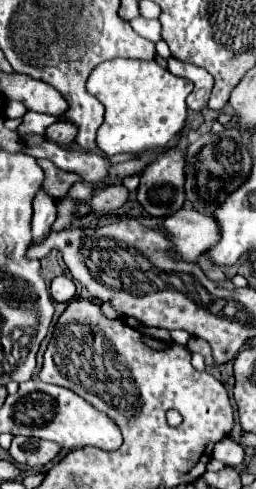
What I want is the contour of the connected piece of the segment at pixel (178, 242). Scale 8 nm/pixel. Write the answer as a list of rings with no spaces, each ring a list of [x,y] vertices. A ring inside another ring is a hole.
[[[180,209],[162,221],[170,231],[170,241],[182,259],[196,261],[198,255],[212,249],[220,241],[220,225],[212,215],[202,215],[196,209]]]

